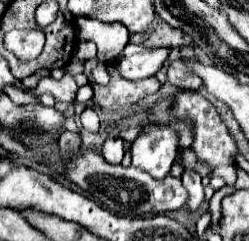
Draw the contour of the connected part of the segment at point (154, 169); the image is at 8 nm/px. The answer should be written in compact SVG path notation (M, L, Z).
M151 125L147 127L149 133L141 135L131 147L133 165L155 179L163 179L175 161L177 135L171 129L155 129Z

